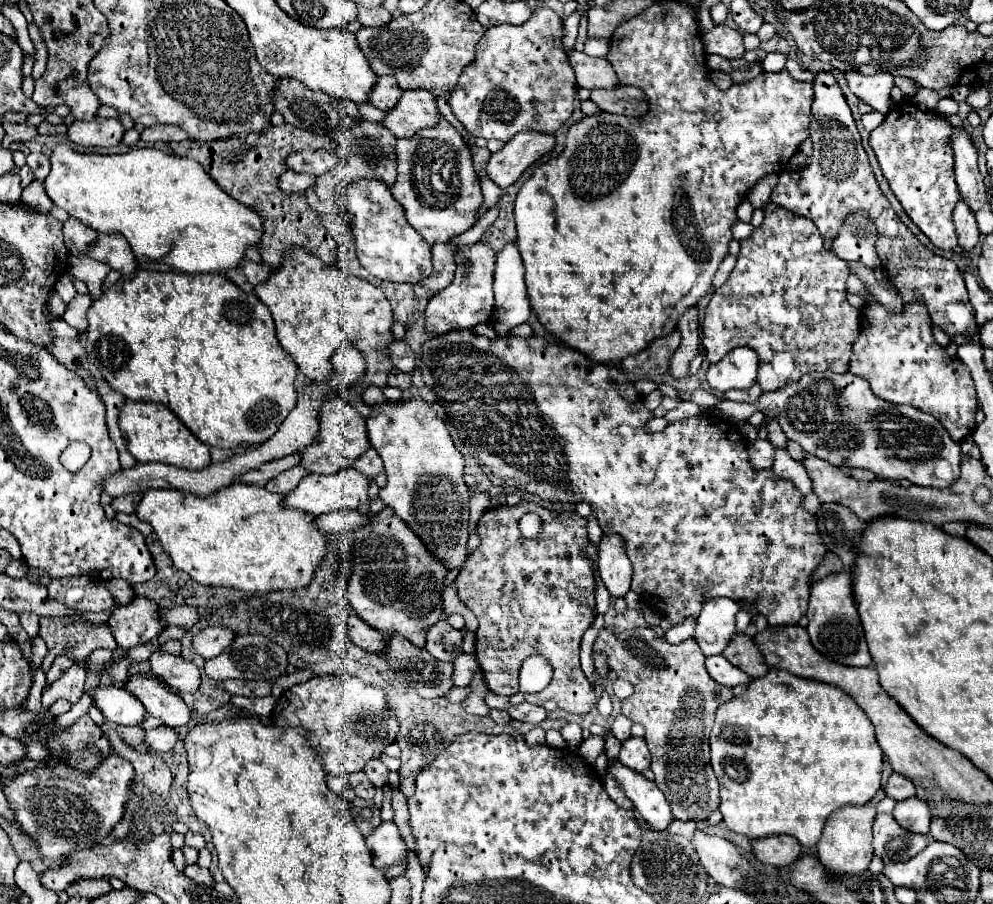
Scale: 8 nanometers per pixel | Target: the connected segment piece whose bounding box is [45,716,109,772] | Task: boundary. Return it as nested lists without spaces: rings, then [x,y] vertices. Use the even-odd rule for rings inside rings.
[[[79,718],[71,728],[63,730],[59,736],[49,740],[45,744],[49,752],[65,748],[67,750],[67,762],[73,768],[91,772],[103,758],[109,756],[109,740],[103,734],[103,730],[89,718]]]

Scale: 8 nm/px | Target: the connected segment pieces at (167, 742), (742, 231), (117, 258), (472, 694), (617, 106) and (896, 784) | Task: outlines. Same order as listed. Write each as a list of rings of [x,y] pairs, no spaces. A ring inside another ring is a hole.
[[[161,726],[161,728],[145,732],[145,744],[151,746],[153,750],[169,752],[175,746],[175,742],[177,742],[177,732],[173,728]]]
[[[735,222],[735,226],[733,226],[731,230],[733,230],[733,238],[735,238],[737,242],[741,242],[741,240],[745,240],[747,236],[751,236],[751,232],[753,232],[753,224]]]
[[[99,232],[99,240],[91,244],[91,252],[87,252],[87,256],[109,264],[113,270],[121,272],[123,276],[133,276],[137,268],[135,256],[127,240],[123,240],[123,236],[103,236],[103,232]]]
[[[481,670],[475,672],[471,684],[469,684],[469,694],[467,698],[463,700],[463,708],[471,714],[477,714],[477,716],[485,716],[487,714],[487,704],[485,704],[485,698],[481,694]]]
[[[619,86],[613,90],[595,88],[591,90],[591,100],[607,112],[625,114],[625,116],[641,116],[647,112],[645,92],[637,86]]]
[[[893,772],[885,784],[885,794],[893,800],[905,800],[905,798],[915,796],[915,786],[905,776],[899,776]]]

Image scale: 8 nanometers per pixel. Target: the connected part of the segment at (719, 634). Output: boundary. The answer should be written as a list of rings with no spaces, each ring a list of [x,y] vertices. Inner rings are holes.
[[[719,598],[707,600],[697,618],[695,640],[705,656],[721,654],[725,644],[737,634],[735,630],[735,614],[739,612],[739,604],[735,600]]]

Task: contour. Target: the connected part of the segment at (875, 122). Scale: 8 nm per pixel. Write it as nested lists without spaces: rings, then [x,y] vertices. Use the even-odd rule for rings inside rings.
[[[869,112],[869,114],[863,114],[863,118],[861,118],[861,122],[863,122],[863,126],[865,126],[865,130],[867,132],[871,132],[873,128],[877,128],[881,122],[883,122],[883,114],[881,112]]]

